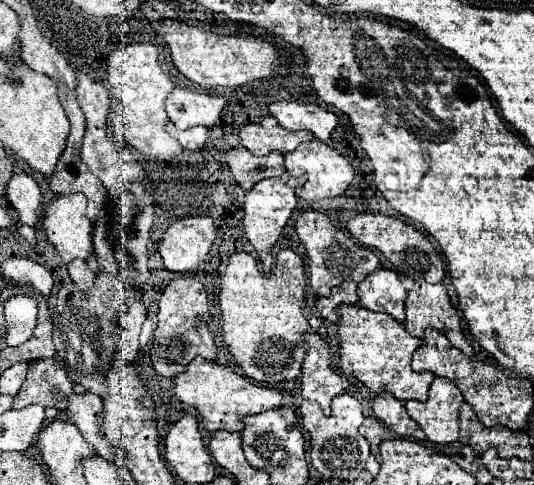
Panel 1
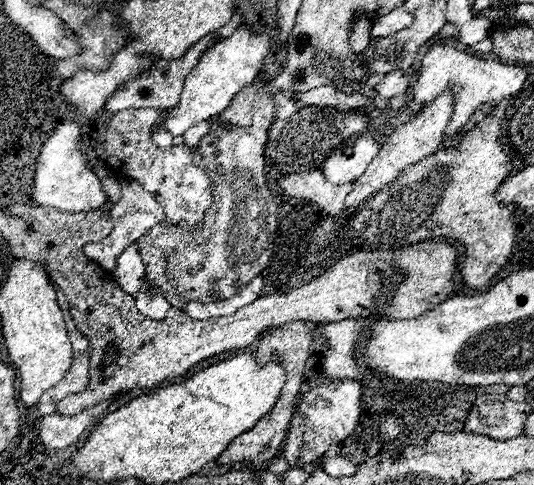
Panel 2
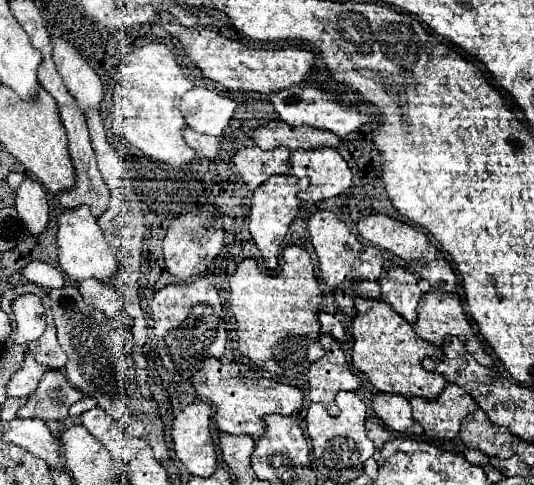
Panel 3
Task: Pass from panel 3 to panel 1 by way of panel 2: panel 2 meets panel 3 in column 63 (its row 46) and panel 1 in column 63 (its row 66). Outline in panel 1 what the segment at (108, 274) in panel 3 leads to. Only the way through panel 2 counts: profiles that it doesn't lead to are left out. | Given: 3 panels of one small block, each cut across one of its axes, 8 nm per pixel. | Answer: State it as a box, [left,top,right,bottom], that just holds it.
[42,194,92,262]

